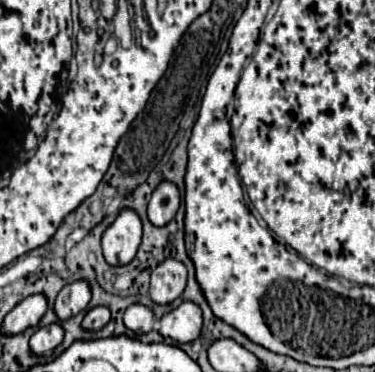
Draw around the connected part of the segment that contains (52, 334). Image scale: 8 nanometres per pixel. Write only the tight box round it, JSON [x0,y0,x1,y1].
[31,324,63,354]

